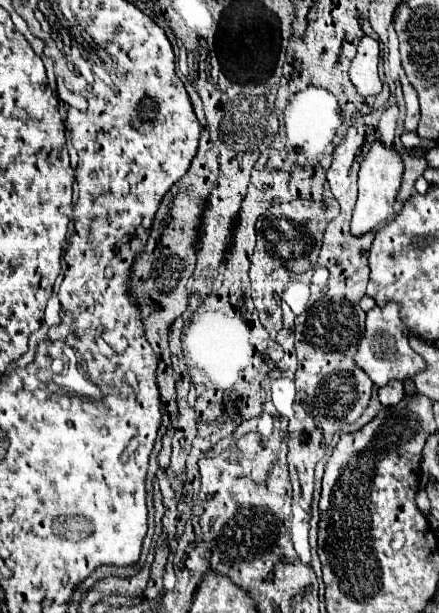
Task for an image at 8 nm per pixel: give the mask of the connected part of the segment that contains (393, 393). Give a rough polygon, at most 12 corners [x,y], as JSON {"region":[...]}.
{"region":[[392,381],[378,389],[384,407],[396,405],[404,397],[404,385]]}

